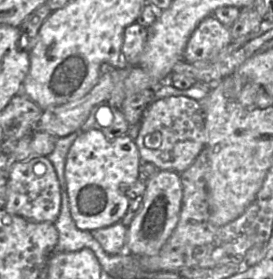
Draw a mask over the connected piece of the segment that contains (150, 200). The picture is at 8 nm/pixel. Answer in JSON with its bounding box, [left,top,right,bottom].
[126,170,183,255]

